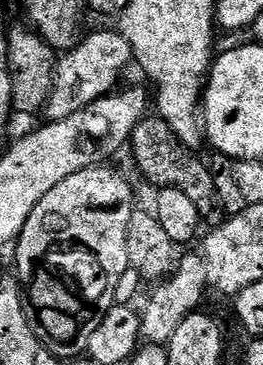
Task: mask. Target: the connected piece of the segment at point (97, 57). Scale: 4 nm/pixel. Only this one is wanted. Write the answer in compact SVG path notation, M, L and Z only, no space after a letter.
M120 30L93 31L90 35L88 32L76 47L72 47L58 58L51 97L43 112L44 118L52 121L75 117L79 109L87 109L87 105L99 101L103 96L114 94L121 74L128 69L129 63L131 67L133 62L131 45L122 37Z

